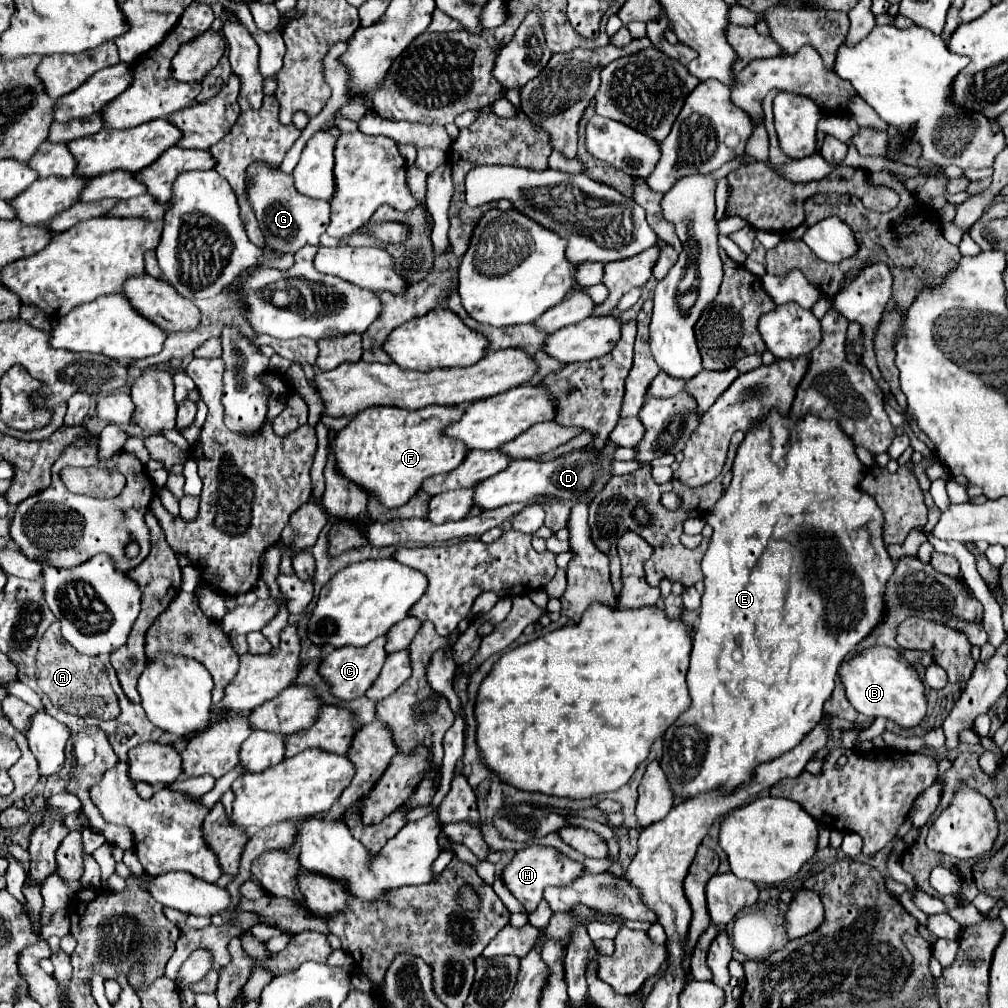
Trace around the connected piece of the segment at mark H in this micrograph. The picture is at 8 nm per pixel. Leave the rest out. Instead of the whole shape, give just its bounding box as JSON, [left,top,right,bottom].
[502,845,582,913]

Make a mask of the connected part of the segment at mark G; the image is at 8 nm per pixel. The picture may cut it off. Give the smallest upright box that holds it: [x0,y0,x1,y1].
[248,163,330,253]

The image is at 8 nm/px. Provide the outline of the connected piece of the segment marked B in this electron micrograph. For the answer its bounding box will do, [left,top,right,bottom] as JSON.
[840,647,926,729]

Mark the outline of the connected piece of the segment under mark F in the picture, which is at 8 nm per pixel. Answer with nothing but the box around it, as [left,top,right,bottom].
[330,407,466,509]

